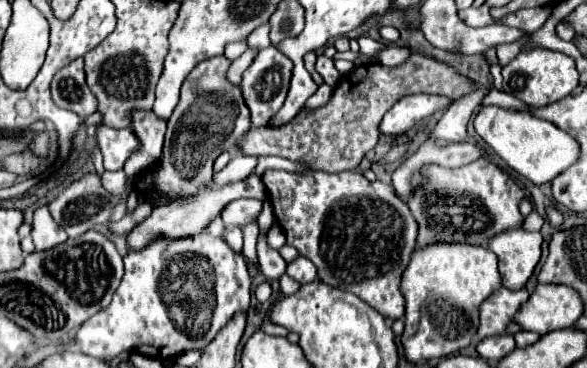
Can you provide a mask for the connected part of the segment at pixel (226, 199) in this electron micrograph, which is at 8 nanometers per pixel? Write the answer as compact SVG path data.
M251 173L247 179L243 179L243 183L227 183L219 189L207 189L207 191L199 191L199 195L193 195L193 197L187 197L187 199L179 199L179 201L173 201L165 207L157 207L153 209L153 213L139 225L135 227L129 235L127 235L127 243L129 247L133 249L141 249L147 245L147 241L151 241L153 237L157 235L165 235L165 237L171 237L171 239L177 239L177 237L189 237L189 235L195 235L195 233L201 233L203 229L207 229L223 211L223 207L235 199L241 199L241 197L255 197L255 199L267 199L267 189L261 181L261 177L257 173Z

